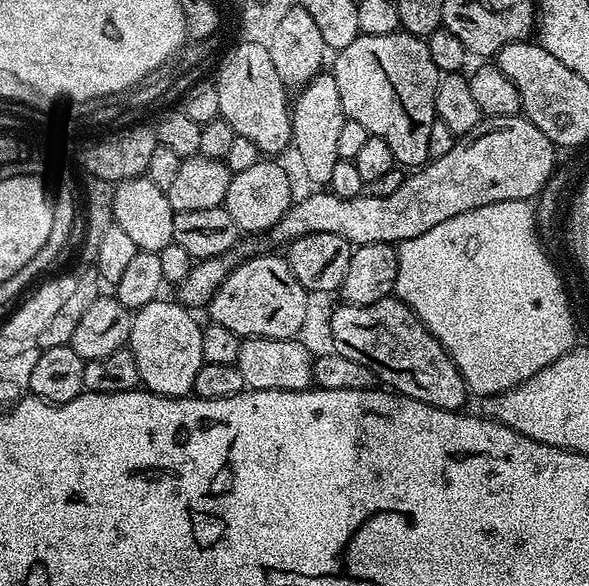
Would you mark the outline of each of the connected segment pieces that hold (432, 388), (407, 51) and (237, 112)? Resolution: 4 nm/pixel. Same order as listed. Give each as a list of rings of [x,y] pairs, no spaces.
[[[389,298],[373,304],[341,303],[339,307],[328,320],[331,351],[342,354],[342,358],[362,362],[381,385],[402,396],[445,408],[447,412],[465,407],[463,404],[470,399],[470,393],[460,367],[407,304],[399,298]]]
[[[403,30],[377,36],[361,34],[335,56],[330,71],[338,84],[345,117],[366,126],[370,136],[382,138],[397,165],[415,170],[427,164],[430,126],[437,120],[436,91],[442,75],[430,58],[427,43]]]
[[[244,40],[236,42],[221,58],[214,83],[218,90],[219,119],[225,120],[235,135],[250,138],[250,142],[254,142],[262,154],[280,154],[291,145],[290,96],[288,100],[289,93],[274,70],[268,46]]]

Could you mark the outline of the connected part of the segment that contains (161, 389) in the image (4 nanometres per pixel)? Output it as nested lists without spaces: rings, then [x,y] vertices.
[[[157,298],[132,312],[127,349],[134,354],[141,385],[159,396],[186,396],[192,392],[194,378],[204,363],[202,324],[191,311],[175,299]]]

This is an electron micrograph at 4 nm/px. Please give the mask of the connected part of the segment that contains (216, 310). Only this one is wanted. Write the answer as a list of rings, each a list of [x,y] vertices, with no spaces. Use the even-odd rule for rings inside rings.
[[[252,256],[249,260],[241,259],[230,275],[218,286],[210,303],[206,305],[207,319],[218,326],[226,326],[226,330],[234,330],[241,338],[261,336],[262,338],[282,338],[291,340],[299,337],[300,327],[308,320],[308,300],[310,294],[294,278],[287,259],[280,256]]]

